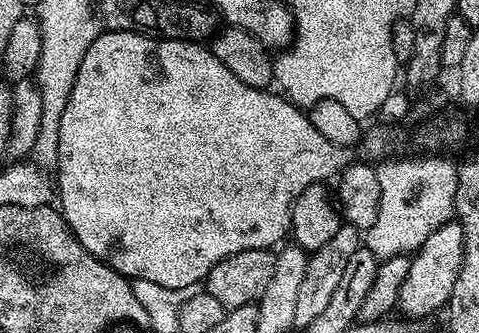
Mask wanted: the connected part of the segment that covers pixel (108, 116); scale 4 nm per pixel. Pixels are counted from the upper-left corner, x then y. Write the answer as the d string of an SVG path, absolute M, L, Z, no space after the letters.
M104 30L103 34L97 37L97 41L93 41L93 45L89 45L85 58L81 60L81 69L77 69L77 81L73 81L73 93L69 93L69 105L65 105L65 113L61 113L61 133L59 134L59 144L57 145L57 157L59 158L57 168L57 176L59 175L59 183L57 179L57 207L63 216L63 220L77 237L79 244L90 255L102 259L104 263L109 264L117 273L126 275L132 281L144 279L145 281L153 281L156 285L167 286L169 289L181 289L185 285L193 285L194 282L203 283L207 278L209 269L213 269L213 265L217 265L237 253L248 251L249 249L271 249L274 248L274 243L281 242L283 238L286 240L291 230L293 201L301 193L301 189L305 189L314 183L323 183L328 181L327 179L332 178L331 180L334 180L353 162L353 151L352 148L338 147L329 141L325 141L325 137L321 137L321 133L317 133L317 129L313 129L308 112L296 107L290 99L282 94L276 93L271 89L253 89L249 85L245 85L245 81L237 81L237 77L233 77L233 73L229 73L229 69L225 69L225 65L221 65L221 61L217 61L214 53L204 46L202 42L190 39L157 39L149 35L139 35L135 31Z

